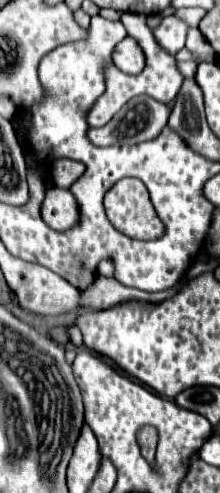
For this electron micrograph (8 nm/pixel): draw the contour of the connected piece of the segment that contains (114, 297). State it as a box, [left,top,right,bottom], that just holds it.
[80,276,180,310]

